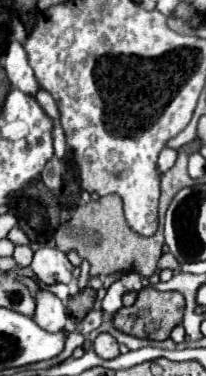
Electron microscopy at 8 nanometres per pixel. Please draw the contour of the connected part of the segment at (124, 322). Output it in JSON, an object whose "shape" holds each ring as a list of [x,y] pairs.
{"shape":[[[152,286],[142,288],[138,300],[114,314],[114,326],[136,338],[166,340],[174,326],[182,324],[184,296],[180,292],[158,292]]]}

